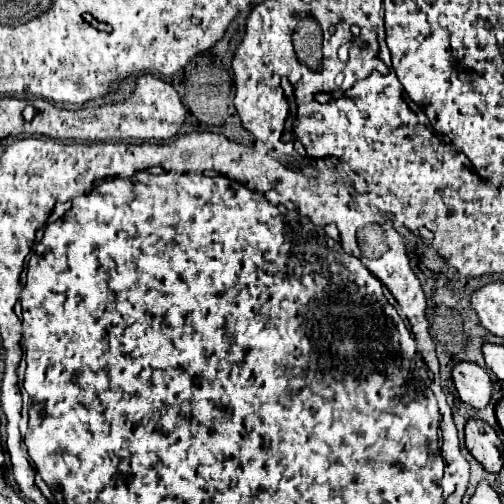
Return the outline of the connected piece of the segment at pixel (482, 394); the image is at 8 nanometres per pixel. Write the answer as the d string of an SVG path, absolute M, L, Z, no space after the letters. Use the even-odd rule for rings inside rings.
M456 362L452 370L452 380L456 384L460 400L470 404L472 408L484 408L490 402L490 374L476 362Z

